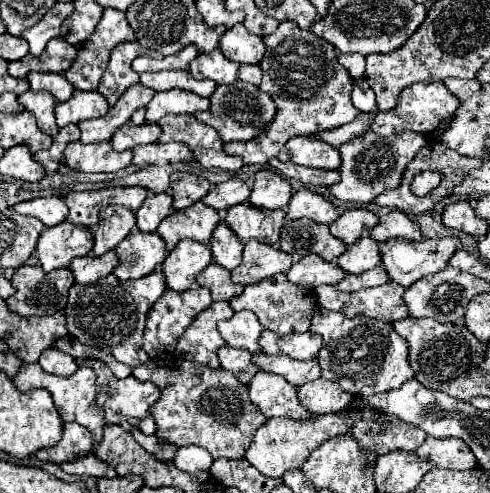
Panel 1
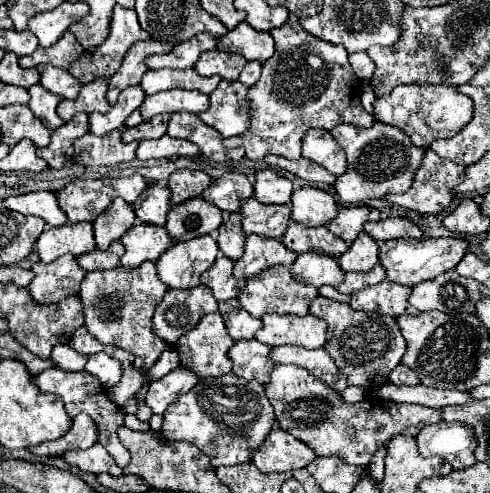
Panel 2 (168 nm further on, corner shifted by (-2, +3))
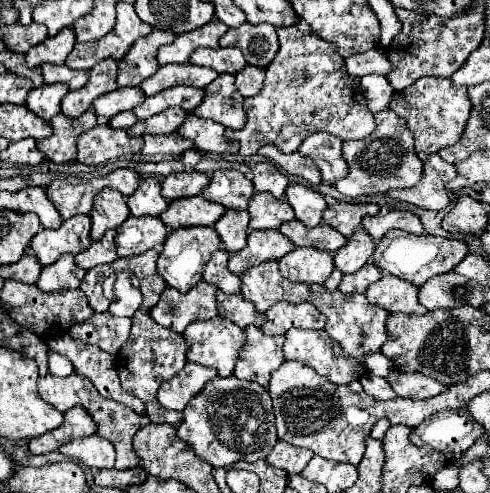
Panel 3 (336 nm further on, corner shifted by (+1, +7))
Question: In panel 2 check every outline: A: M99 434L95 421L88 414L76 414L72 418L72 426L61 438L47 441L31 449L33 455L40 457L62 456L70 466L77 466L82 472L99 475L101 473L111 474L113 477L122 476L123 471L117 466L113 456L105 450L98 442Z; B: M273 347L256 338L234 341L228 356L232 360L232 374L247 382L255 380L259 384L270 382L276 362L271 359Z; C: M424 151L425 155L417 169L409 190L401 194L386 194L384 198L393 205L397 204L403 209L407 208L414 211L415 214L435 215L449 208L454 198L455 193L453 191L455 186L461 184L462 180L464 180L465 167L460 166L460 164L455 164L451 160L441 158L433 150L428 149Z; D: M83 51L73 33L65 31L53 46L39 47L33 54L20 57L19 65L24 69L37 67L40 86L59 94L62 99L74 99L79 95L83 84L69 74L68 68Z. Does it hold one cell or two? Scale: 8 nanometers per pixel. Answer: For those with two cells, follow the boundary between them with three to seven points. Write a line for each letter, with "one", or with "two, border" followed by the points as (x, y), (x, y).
A: two, border (97, 442), (85, 449), (72, 449), (61, 455)
B: one
C: one
D: two, border (35, 66), (39, 63), (50, 63), (67, 70)

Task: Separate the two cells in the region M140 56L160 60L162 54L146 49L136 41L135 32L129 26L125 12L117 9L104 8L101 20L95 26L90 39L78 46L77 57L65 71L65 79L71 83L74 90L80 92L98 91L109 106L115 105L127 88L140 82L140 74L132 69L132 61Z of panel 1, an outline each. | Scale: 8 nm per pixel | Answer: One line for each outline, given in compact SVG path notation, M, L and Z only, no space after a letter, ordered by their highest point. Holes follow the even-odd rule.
M104 8L101 20L95 26L90 39L78 46L77 57L65 71L65 79L71 83L74 90L80 92L98 91L100 79L107 67L111 51L118 43L132 42L136 40L135 32L129 26L125 12L117 9Z
M138 41L122 42L113 47L110 58L98 85L98 92L109 106L115 105L127 88L140 82L140 74L132 69L132 61L140 56L160 60L162 54L146 49Z

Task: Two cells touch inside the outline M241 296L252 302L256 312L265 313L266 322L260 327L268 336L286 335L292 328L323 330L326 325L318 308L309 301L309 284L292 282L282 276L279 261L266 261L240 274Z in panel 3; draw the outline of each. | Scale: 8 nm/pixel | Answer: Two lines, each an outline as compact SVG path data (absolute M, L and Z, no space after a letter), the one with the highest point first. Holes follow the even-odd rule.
M266 261L240 274L241 296L252 302L259 313L277 302L299 304L309 301L309 284L292 282L282 276L279 261Z
M310 301L299 304L277 302L265 313L266 322L260 327L268 336L286 335L292 328L323 330L326 325L318 308Z

